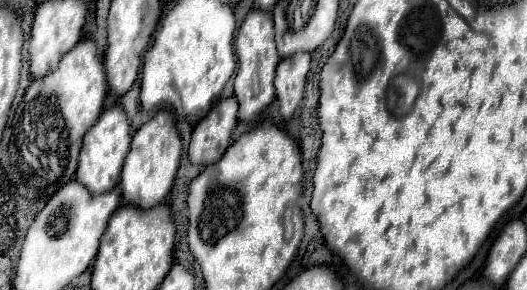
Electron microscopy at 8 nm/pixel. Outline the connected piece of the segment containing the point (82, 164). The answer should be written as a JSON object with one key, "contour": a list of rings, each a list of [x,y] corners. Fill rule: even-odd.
{"contour":[[[120,104],[106,108],[100,118],[96,120],[94,128],[90,128],[90,132],[86,132],[84,142],[82,142],[82,152],[78,158],[78,170],[76,170],[76,180],[80,184],[84,184],[86,188],[90,188],[90,192],[94,194],[102,194],[112,190],[118,180],[120,180],[120,170],[124,164],[124,158],[130,150],[130,140],[132,140],[132,132],[130,132],[130,120],[126,116],[126,112],[122,110]]]}

